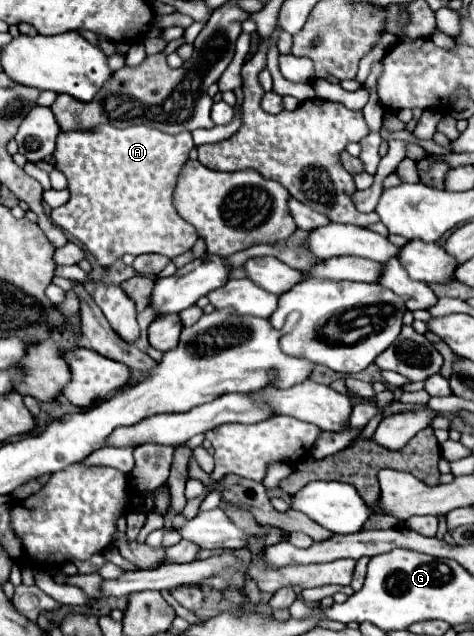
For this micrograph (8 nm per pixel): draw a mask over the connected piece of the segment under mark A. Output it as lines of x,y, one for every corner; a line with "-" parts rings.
104,124
90,132
60,132
56,170
68,178
70,200
52,210
52,222
80,240
102,266
128,252
134,256
156,252
170,260
188,252
198,234
176,214
172,192
192,148
191,132
164,134
144,124
124,130

